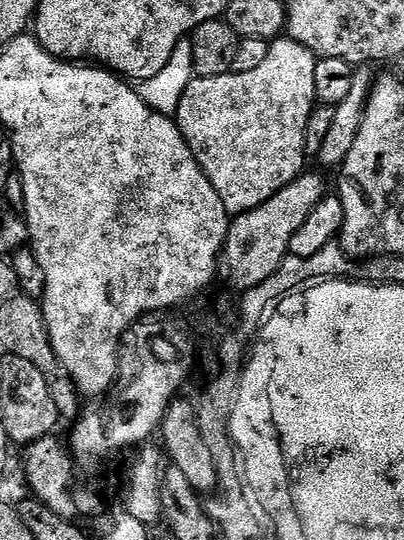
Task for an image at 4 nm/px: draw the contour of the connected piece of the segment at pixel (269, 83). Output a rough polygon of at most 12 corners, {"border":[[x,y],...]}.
{"border":[[315,57],[195,75],[178,130],[231,215],[307,168]]}

